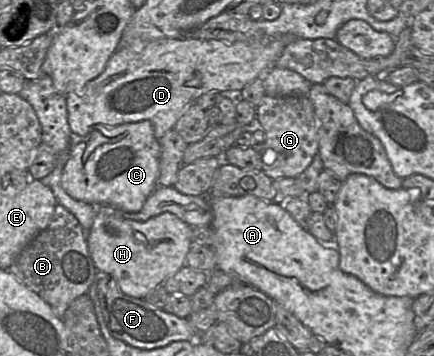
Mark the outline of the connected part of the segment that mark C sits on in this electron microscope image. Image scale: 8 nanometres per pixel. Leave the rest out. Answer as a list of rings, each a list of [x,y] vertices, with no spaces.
[[[149,120],[114,126],[94,125],[84,140],[75,145],[65,164],[61,186],[77,201],[90,205],[109,206],[126,213],[139,212],[157,186],[161,147]]]

